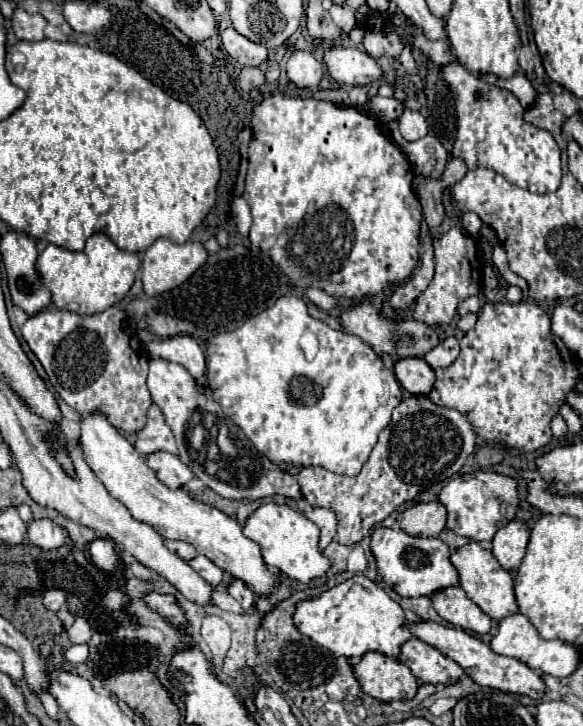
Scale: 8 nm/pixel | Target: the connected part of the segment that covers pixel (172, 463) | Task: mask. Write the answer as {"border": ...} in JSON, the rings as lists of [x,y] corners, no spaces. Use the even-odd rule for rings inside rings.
{"border":[[[152,452],[144,458],[144,462],[156,472],[158,480],[168,488],[180,488],[194,478],[194,472],[188,466],[184,466],[178,456],[168,452]]]}

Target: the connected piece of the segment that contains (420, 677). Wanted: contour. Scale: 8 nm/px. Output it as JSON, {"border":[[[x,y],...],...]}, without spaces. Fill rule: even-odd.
{"border":[[[418,638],[404,642],[398,660],[412,670],[420,684],[454,684],[464,674],[454,660]]]}

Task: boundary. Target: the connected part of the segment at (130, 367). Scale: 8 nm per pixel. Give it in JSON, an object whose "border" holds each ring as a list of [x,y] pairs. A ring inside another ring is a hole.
{"border":[[[120,304],[92,316],[48,308],[30,316],[22,328],[26,344],[42,362],[50,384],[66,404],[80,414],[104,412],[114,428],[128,434],[144,428],[146,410],[152,404],[146,388],[148,358],[140,342],[124,328]]]}

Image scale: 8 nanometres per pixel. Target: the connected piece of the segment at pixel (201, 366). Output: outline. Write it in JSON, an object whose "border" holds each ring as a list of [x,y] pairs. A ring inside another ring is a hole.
{"border":[[[182,334],[176,338],[148,342],[146,348],[148,348],[148,354],[154,358],[164,358],[164,360],[182,364],[194,378],[200,378],[206,370],[206,356],[200,344],[192,336]]]}

